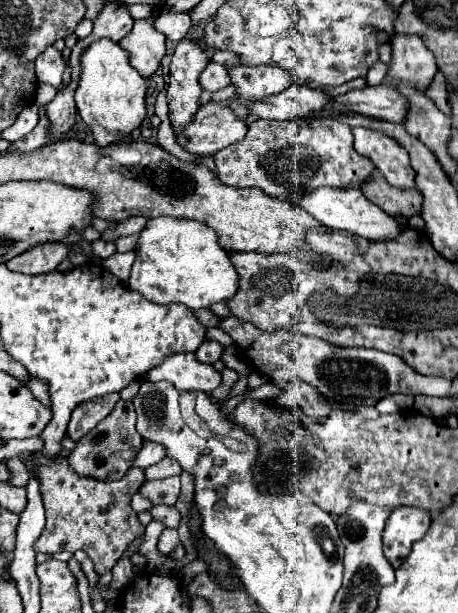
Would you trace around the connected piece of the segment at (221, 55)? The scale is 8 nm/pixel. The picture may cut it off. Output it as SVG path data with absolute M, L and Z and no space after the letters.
M218 50L214 53L212 60L222 65L229 65L229 66L242 65L238 56L236 56L236 54L234 54L233 52Z

